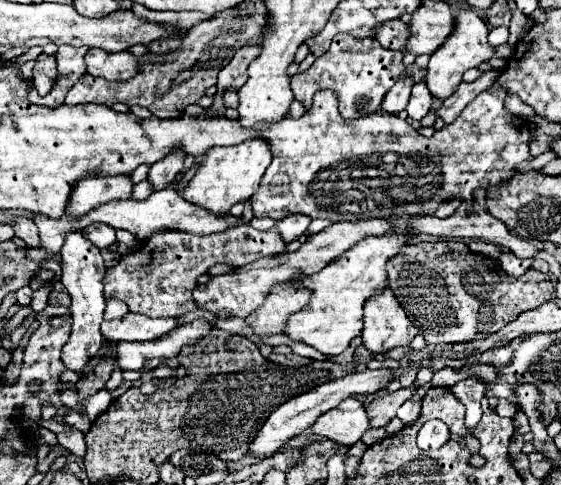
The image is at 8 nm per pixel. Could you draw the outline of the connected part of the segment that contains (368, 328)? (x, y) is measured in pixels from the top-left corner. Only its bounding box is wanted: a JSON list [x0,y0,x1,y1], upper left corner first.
[362,288,418,354]

